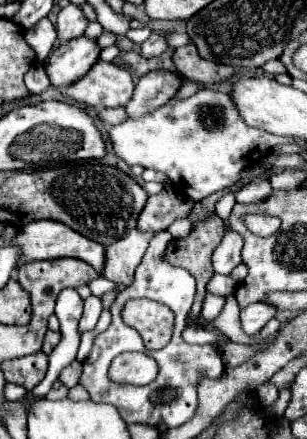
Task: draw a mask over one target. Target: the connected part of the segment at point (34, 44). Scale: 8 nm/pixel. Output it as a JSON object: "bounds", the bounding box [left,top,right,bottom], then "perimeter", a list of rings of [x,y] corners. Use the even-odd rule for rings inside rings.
{"bounds":[26,18,56,62],"perimeter":[[[42,18],[34,28],[26,30],[26,42],[36,52],[36,58],[44,62],[52,50],[52,44],[56,40],[56,30],[48,18]]]}

